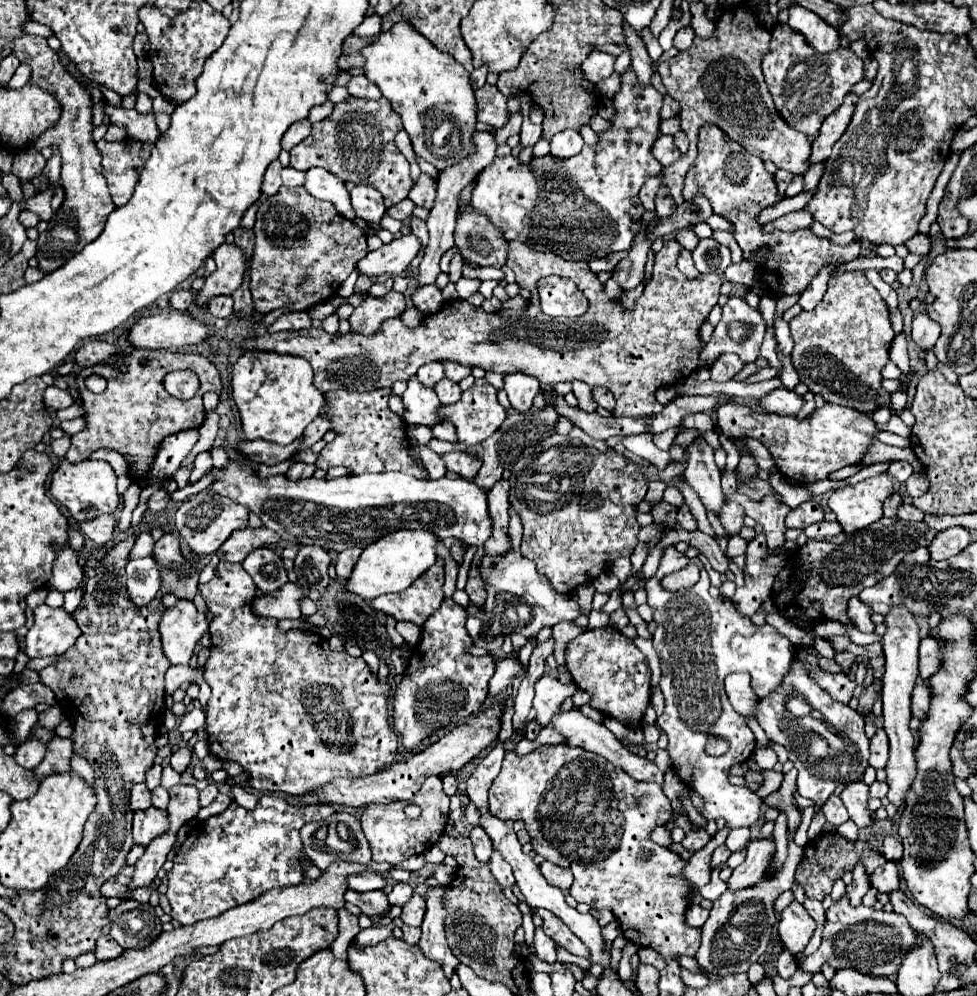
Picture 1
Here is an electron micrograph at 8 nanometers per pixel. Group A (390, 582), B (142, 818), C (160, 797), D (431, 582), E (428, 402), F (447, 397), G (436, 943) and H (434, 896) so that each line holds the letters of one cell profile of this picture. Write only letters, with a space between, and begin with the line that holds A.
A
B
C
D
E
F
G H

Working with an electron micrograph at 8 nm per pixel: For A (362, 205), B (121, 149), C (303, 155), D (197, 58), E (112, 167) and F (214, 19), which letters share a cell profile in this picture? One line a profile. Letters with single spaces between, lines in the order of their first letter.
A
B E
C
D F

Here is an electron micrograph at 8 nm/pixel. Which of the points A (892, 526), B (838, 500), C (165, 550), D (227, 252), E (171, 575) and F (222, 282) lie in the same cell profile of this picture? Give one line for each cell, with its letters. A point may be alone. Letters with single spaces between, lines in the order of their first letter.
A
B
C E
D F

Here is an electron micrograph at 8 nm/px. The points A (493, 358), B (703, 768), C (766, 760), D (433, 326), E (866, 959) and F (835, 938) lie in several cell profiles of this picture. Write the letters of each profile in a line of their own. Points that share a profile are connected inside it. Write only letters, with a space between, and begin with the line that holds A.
A D
B
C
E F

